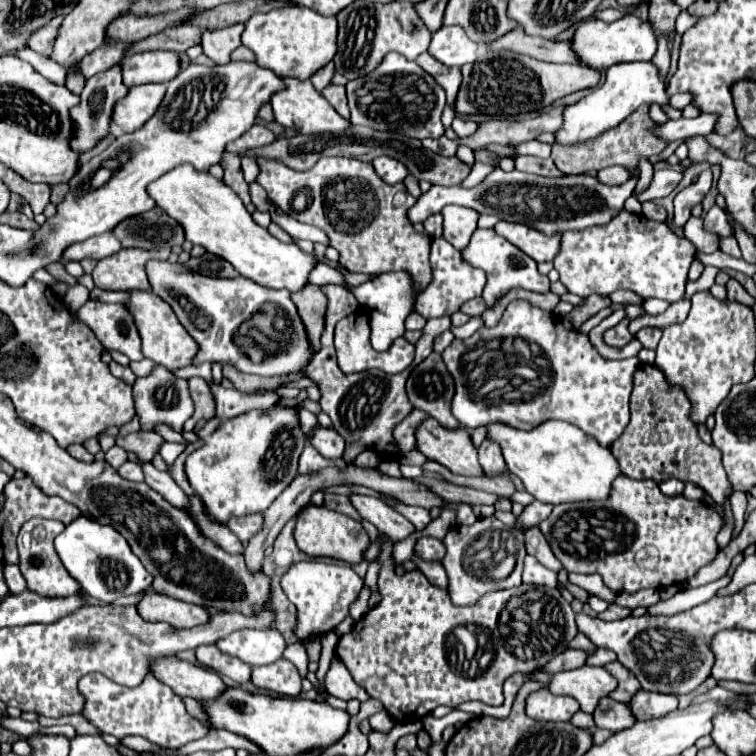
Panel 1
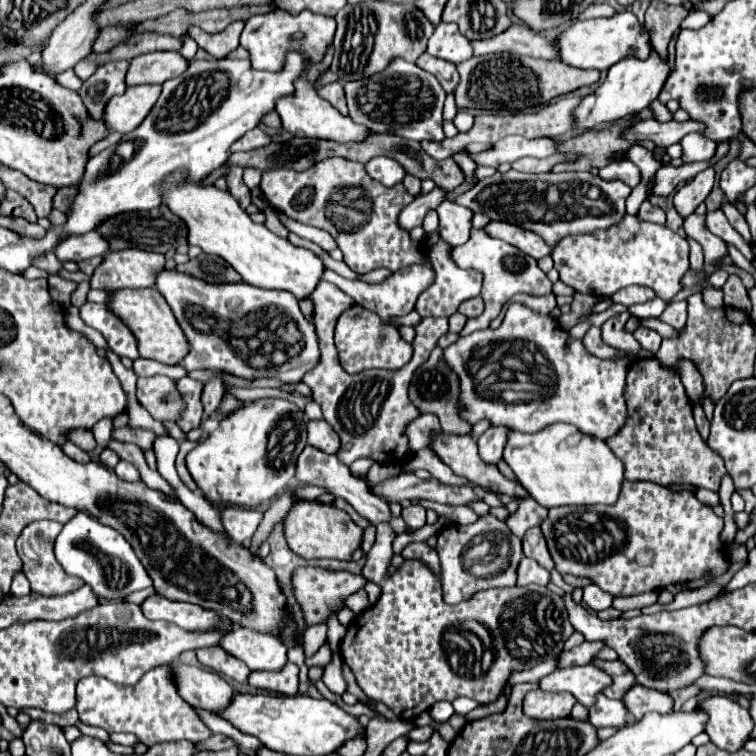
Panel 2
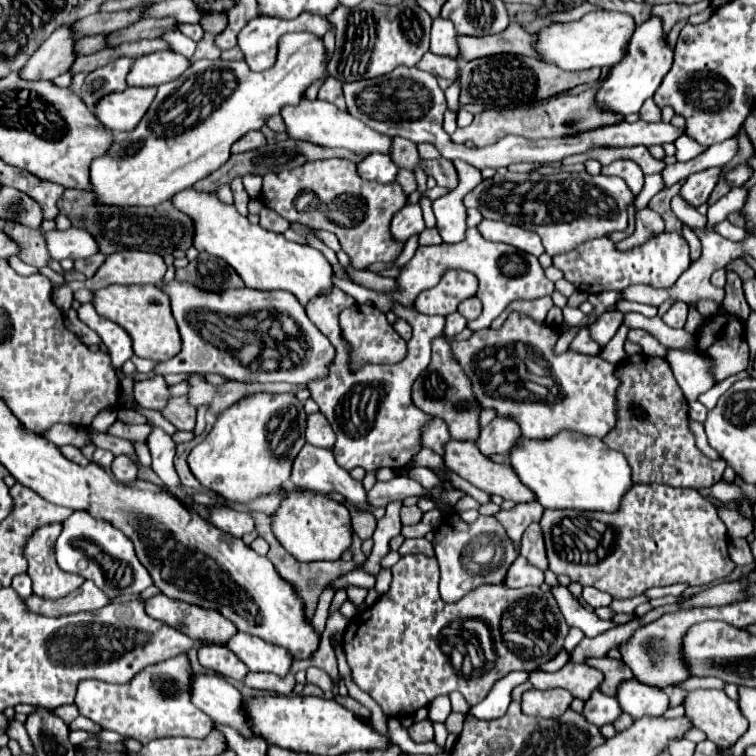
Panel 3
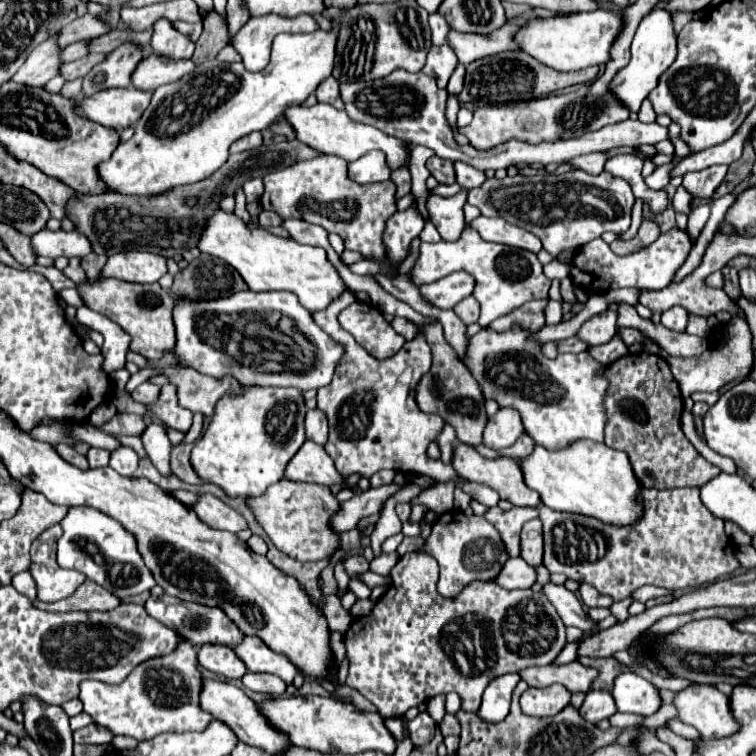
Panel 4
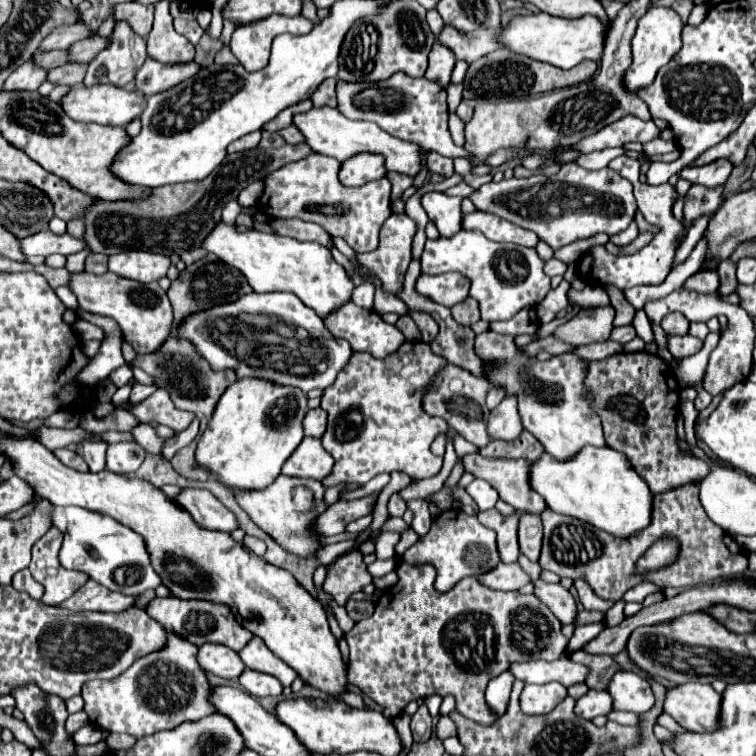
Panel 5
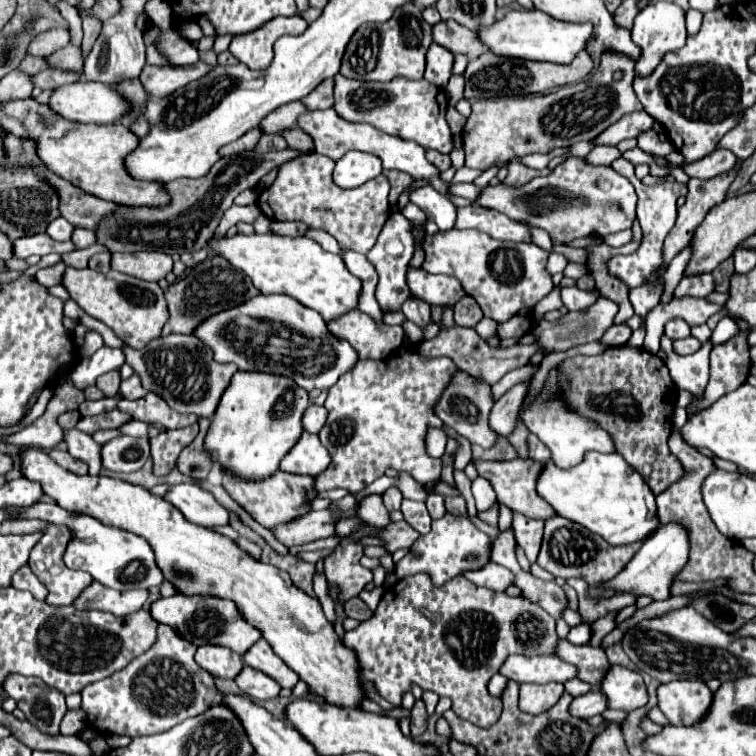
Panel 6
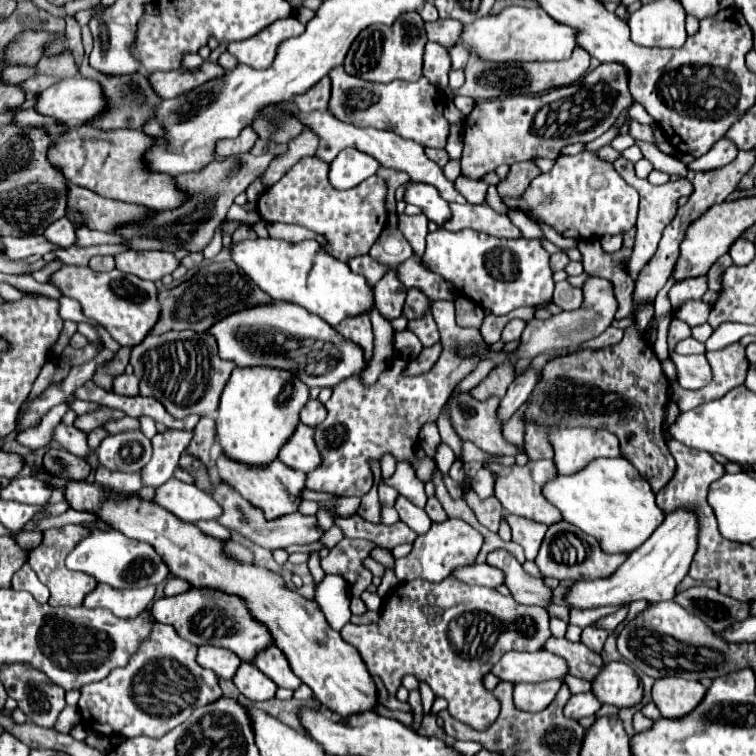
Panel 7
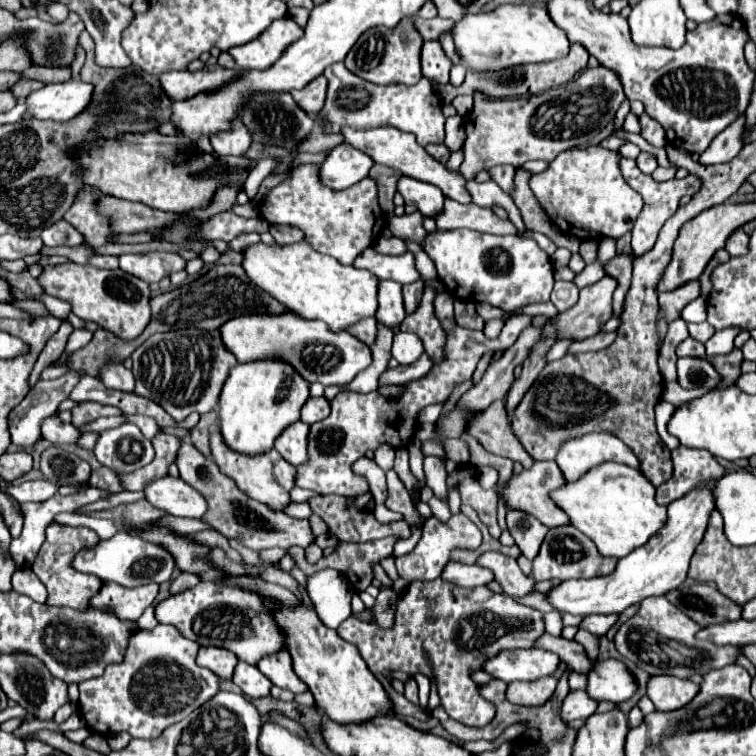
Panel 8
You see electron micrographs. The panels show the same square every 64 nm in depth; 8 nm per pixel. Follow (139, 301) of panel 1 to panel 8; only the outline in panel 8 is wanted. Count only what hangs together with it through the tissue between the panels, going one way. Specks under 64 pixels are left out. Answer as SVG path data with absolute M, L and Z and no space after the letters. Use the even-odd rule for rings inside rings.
M66 262L56 266L44 266L38 284L42 286L44 292L70 302L74 314L80 316L82 320L96 322L98 326L102 326L104 330L112 332L122 340L138 338L152 316L150 284L122 270L98 270L90 264Z

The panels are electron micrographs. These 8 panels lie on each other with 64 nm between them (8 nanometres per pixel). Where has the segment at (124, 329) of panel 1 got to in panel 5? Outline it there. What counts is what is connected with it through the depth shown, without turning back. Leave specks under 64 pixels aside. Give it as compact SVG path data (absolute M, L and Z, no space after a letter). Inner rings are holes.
M78 310L76 314L78 314L78 318L90 322L90 324L96 324L104 330L104 340L102 340L100 352L86 366L86 370L80 372L80 382L82 384L96 384L96 382L108 378L110 372L114 372L116 368L126 364L124 356L122 356L124 336L122 336L118 324L112 318L104 318L104 316L86 312L86 310Z

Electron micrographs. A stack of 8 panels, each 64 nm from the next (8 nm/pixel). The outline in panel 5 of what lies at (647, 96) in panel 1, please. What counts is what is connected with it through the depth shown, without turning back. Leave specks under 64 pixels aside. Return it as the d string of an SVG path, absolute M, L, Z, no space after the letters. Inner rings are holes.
M652 6L638 22L636 34L632 38L632 64L624 74L624 86L628 92L638 94L642 88L650 86L652 80L656 78L656 72L666 66L672 56L680 50L680 34L682 34L684 24L680 22L680 16L672 8L664 6Z

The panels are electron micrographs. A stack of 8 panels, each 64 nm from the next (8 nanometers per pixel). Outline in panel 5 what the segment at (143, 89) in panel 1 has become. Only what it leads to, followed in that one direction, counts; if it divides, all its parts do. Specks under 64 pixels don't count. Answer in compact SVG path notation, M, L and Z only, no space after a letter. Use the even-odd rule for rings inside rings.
M76 86L72 92L60 100L64 110L68 110L70 118L78 122L96 122L96 124L110 124L110 126L126 126L134 118L138 118L144 110L146 98L132 90L132 88L116 88L116 86Z

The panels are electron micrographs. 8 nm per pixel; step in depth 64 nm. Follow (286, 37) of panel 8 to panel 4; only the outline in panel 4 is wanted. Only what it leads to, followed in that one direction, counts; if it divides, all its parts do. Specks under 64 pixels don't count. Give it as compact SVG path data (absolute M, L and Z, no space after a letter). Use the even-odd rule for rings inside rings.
M276 14L258 16L258 18L250 18L240 28L232 46L242 56L246 70L260 72L270 62L272 40L276 34L280 34L280 32L314 32L318 28L320 28L318 22L308 14L300 14L296 18L280 18Z

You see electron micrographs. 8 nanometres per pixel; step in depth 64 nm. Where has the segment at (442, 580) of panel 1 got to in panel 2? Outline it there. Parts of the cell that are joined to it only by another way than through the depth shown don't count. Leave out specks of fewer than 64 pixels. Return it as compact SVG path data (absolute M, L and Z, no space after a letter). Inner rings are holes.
M418 542L418 544L410 544L404 548L402 556L406 560L420 560L424 566L428 566L436 578L440 578L440 560L438 560L438 554L424 542Z

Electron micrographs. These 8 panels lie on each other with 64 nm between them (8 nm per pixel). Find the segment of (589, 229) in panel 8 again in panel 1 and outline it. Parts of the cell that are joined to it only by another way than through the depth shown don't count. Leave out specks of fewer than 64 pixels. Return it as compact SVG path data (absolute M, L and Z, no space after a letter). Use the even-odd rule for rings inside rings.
M502 168L492 170L478 186L474 188L462 188L462 186L452 186L452 188L444 188L444 186L432 186L426 194L422 194L418 198L418 202L408 210L408 218L412 224L416 222L424 222L430 214L440 212L446 206L446 192L450 194L450 204L456 206L464 206L464 208L472 208L480 214L498 214L500 218L508 220L508 222L520 222L526 226L536 226L536 230L544 230L544 234L554 234L556 230L566 232L566 230L584 230L588 226L596 226L596 224L604 224L610 222L622 208L626 198L634 192L638 182L638 172L636 178L630 178L626 184L620 186L606 186L602 182L598 182L596 176L586 176L586 174L578 174L578 176L562 176L562 178L544 178L544 176L536 176L536 174L524 174L524 172L504 172Z

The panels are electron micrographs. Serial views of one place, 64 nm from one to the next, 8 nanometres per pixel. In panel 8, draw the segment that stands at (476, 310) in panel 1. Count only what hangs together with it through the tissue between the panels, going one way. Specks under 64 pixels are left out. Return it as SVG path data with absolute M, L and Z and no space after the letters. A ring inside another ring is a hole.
M454 300L454 310L456 310L456 324L462 328L474 328L482 330L484 320L476 312L476 304L468 300Z

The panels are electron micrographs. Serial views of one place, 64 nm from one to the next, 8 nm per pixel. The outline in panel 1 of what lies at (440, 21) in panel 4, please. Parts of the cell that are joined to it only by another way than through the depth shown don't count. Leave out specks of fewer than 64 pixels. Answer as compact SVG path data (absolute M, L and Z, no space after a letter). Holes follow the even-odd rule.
M442 26L442 30L432 34L428 52L444 66L458 68L476 62L478 58L478 46L464 34L464 28L460 26Z

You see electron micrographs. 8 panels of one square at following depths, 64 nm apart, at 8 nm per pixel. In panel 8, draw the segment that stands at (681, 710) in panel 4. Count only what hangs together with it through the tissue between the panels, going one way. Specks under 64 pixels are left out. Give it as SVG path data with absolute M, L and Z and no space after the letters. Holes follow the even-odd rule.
M650 678L648 682L648 698L654 702L658 712L672 712L680 710L680 706L686 706L692 702L692 698L700 692L700 686L682 680L682 678Z

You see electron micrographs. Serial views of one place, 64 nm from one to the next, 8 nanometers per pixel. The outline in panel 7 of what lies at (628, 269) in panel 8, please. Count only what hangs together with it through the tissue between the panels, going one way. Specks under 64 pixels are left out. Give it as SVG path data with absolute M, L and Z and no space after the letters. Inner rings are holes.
M580 240L578 248L582 252L582 264L584 272L590 276L598 276L608 280L614 286L614 296L618 300L618 312L616 318L628 318L630 306L632 306L632 292L634 282L624 274L624 268L620 266L620 260L628 258L632 254L632 248L620 248L612 254L604 252L598 240Z

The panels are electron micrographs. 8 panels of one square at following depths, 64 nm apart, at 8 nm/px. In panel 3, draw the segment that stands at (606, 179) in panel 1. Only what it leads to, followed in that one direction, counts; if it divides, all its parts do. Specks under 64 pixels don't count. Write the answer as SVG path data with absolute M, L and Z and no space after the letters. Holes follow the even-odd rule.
M616 160L608 166L602 166L602 174L622 178L628 184L628 188L632 188L632 190L642 190L642 186L644 186L642 170L632 160Z

